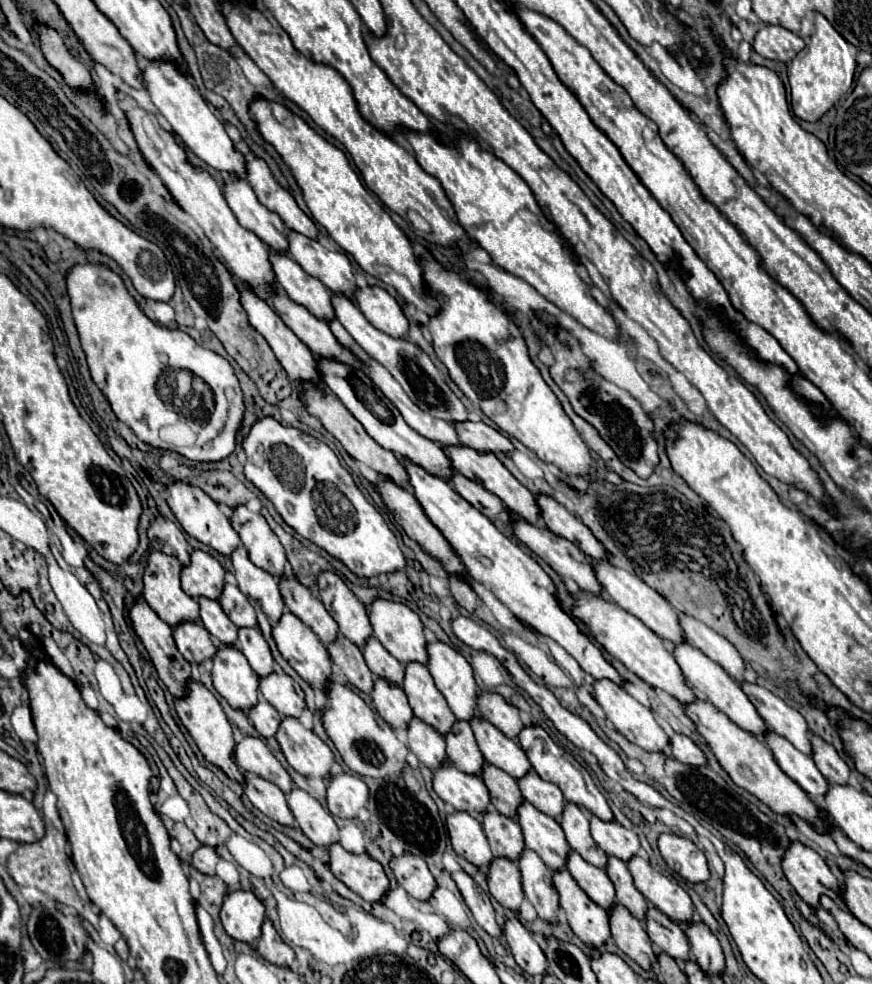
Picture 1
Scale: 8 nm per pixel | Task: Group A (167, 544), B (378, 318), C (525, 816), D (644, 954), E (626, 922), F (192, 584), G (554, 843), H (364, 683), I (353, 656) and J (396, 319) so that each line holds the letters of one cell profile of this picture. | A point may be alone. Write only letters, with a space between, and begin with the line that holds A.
A
B J
C G
D E
F
H I

